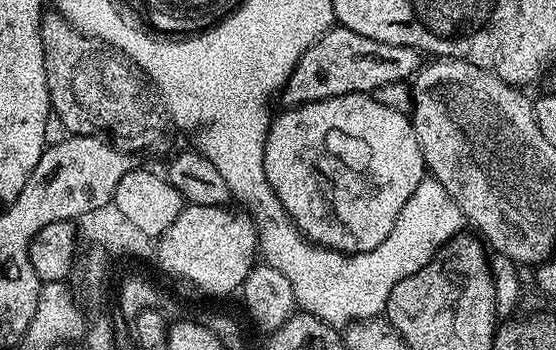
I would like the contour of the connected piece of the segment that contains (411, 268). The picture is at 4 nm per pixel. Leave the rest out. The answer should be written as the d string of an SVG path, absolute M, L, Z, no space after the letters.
M263 162L257 163L257 202L247 209L257 227L257 246L264 263L270 264L287 282L291 282L293 298L298 309L311 313L324 324L348 326L355 320L380 317L387 306L387 298L403 278L411 278L448 240L466 227L465 216L455 206L445 187L437 180L426 178L415 186L415 194L407 198L407 206L399 210L395 226L375 250L366 252L333 252L320 244L311 244L289 219L285 207L267 182Z

